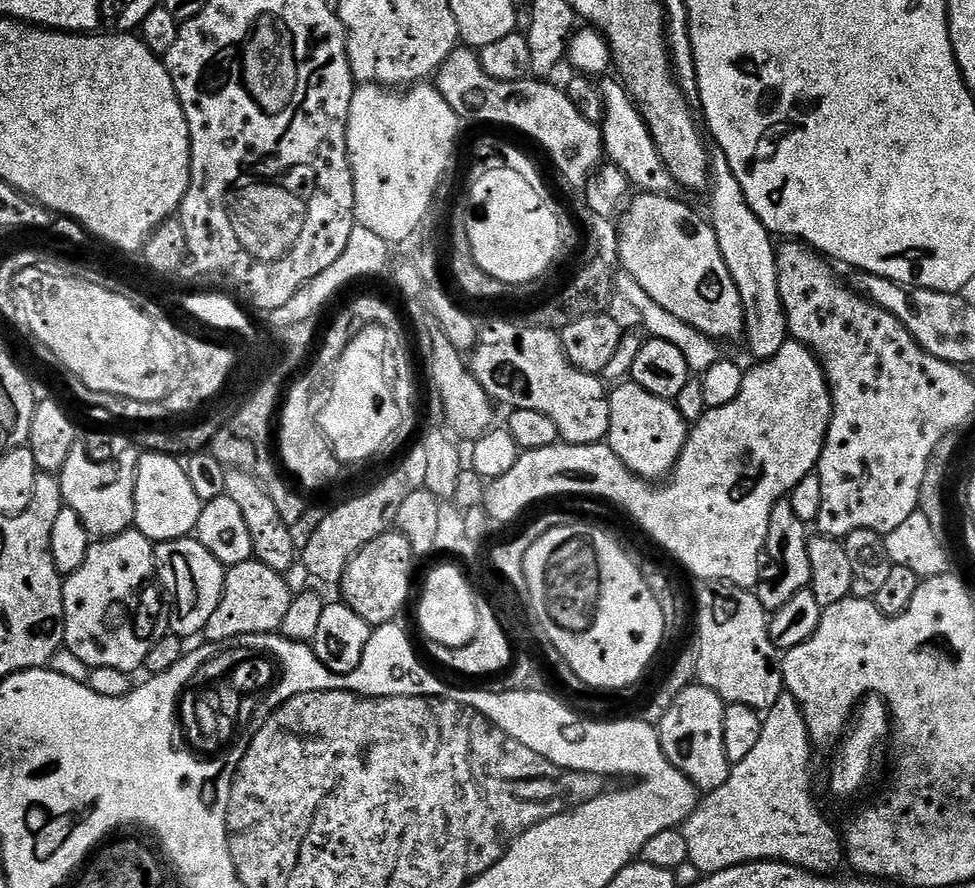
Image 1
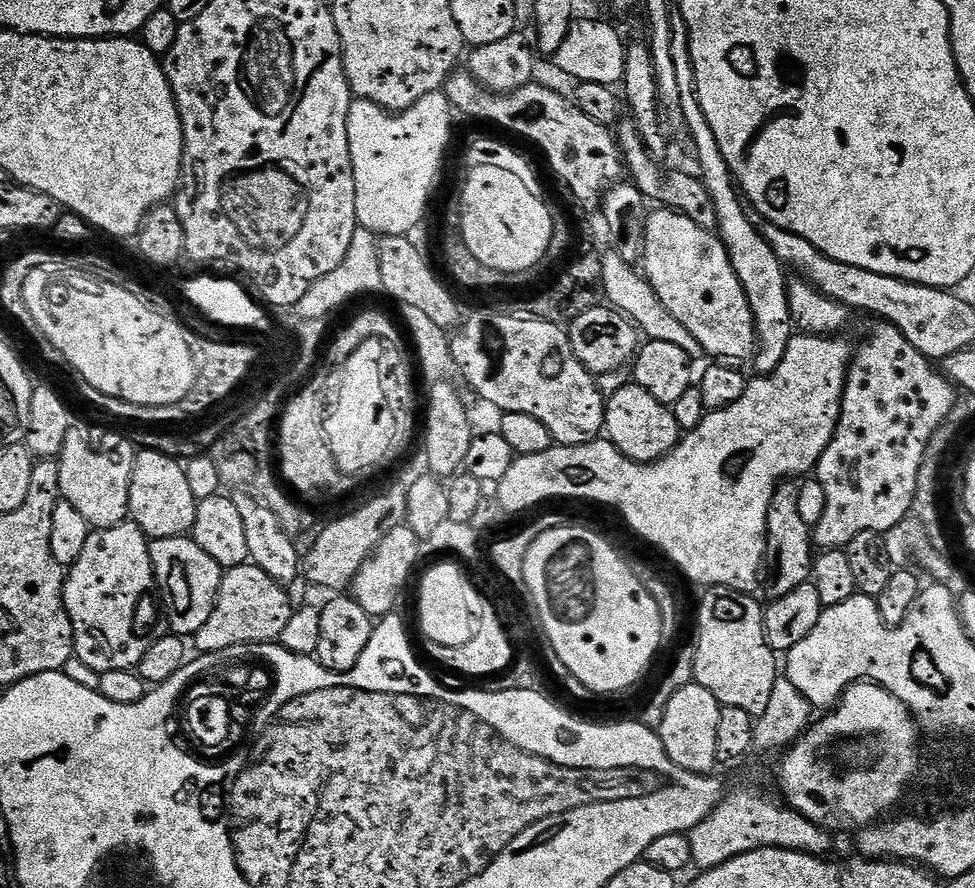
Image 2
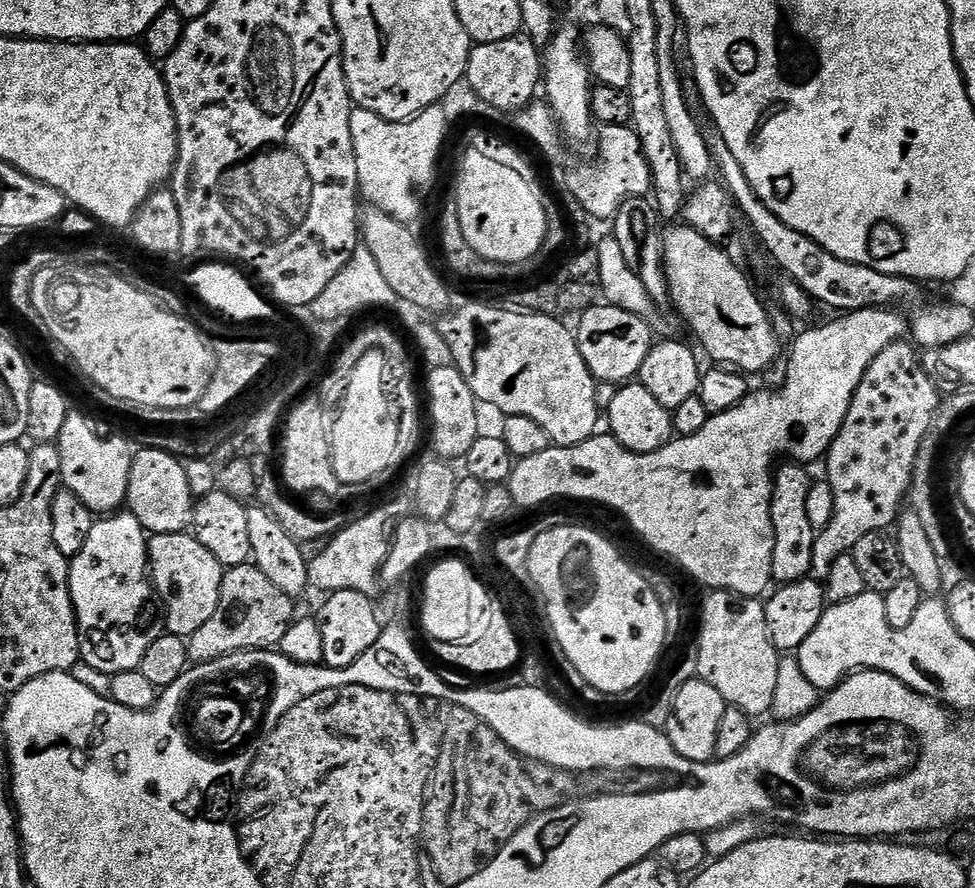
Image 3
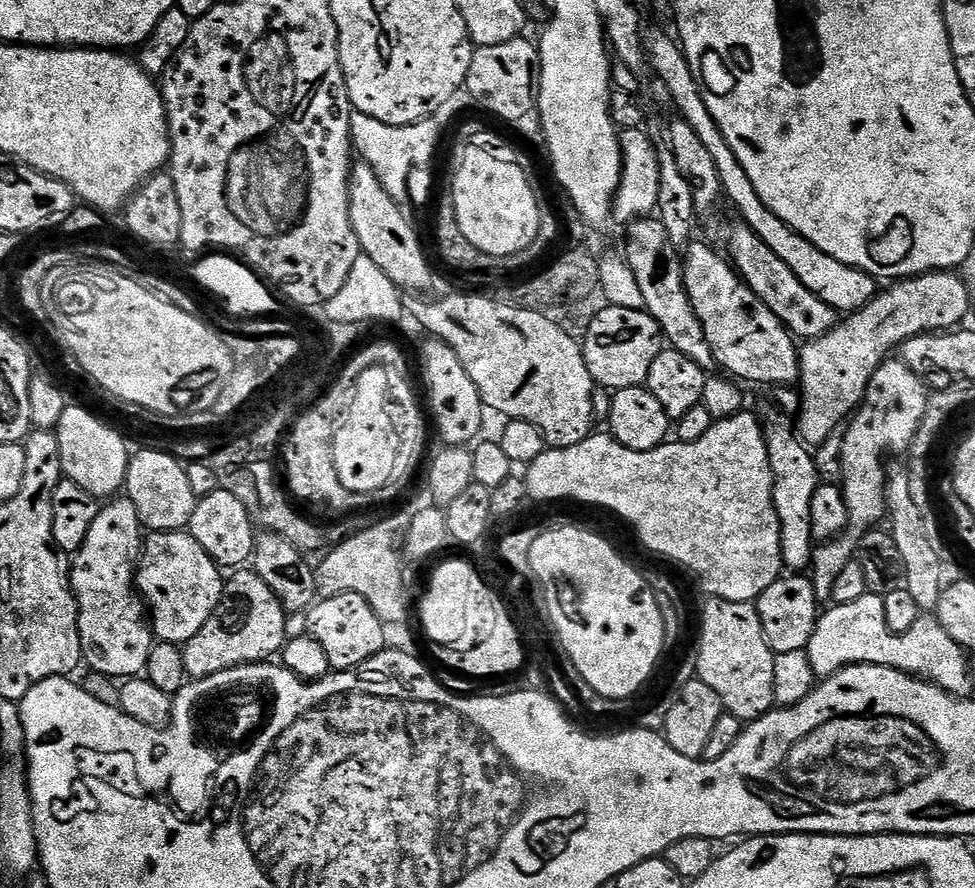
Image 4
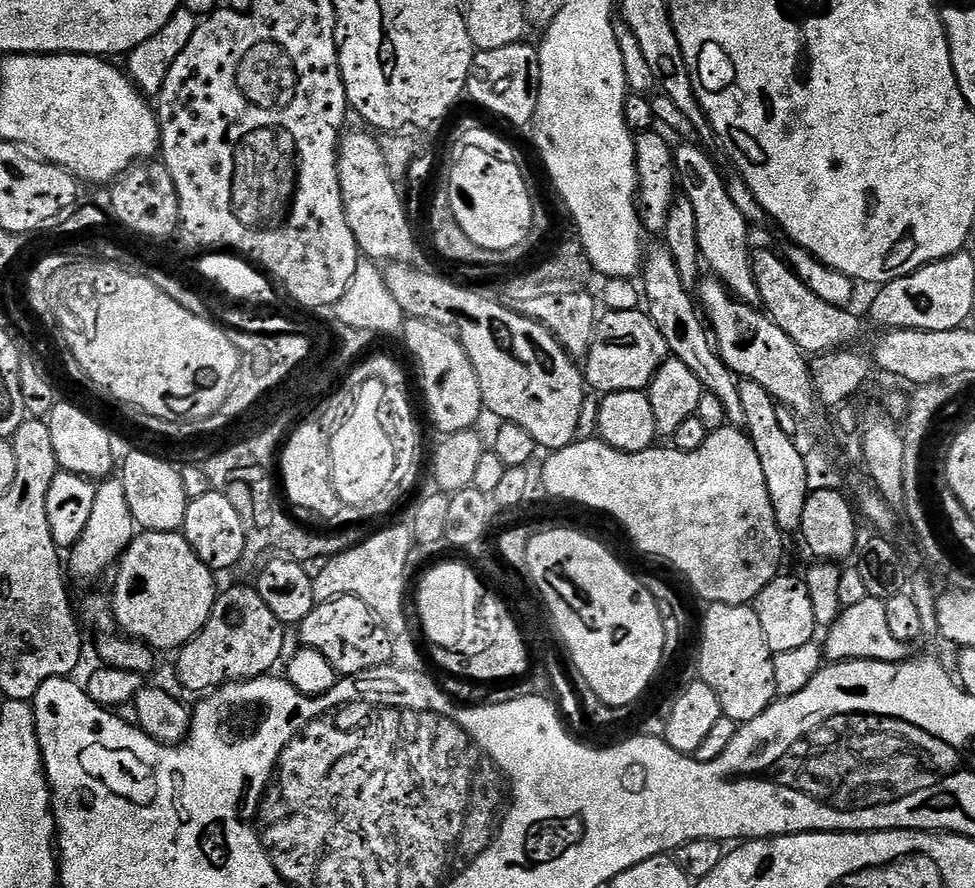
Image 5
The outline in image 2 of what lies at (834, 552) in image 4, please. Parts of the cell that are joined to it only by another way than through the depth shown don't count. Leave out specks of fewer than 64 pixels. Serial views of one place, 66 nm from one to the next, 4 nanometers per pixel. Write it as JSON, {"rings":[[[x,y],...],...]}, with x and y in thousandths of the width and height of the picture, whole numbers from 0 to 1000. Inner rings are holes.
{"rings":[[[910,363],[899,365],[899,369],[894,374],[894,380],[883,392],[879,391],[877,393],[874,408],[870,411],[870,429],[866,432],[864,462],[859,471],[857,488],[851,498],[851,502],[847,502],[843,516],[837,521],[835,528],[836,539],[841,542],[843,552],[847,552],[847,574],[843,578],[843,588],[839,588],[833,595],[833,611],[838,618],[844,620],[869,615],[872,610],[876,610],[876,606],[880,606],[880,601],[888,601],[889,599],[906,601],[912,599],[914,595],[921,592],[921,588],[925,588],[933,580],[936,575],[939,548],[942,547],[942,534],[946,526],[948,512],[951,509],[951,500],[954,498],[954,493],[958,493],[962,480],[966,480],[968,472],[976,465],[976,461],[979,459],[983,449],[981,434],[968,422],[967,418],[956,405],[939,394],[918,366]]]}

